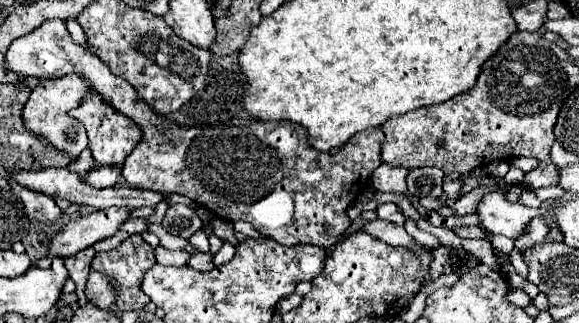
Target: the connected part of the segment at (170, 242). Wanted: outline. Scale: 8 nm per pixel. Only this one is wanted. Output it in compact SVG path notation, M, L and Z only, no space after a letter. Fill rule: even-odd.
M149 224L147 226L147 230L149 232L155 232L157 234L157 238L159 238L159 242L161 242L161 246L163 248L167 248L167 250L187 250L187 252L191 252L191 254L197 254L197 248L195 246L191 246L189 244L189 240L181 240L181 238L177 238L177 236L171 236L169 232L165 232L165 228L163 226L155 226L155 224Z

